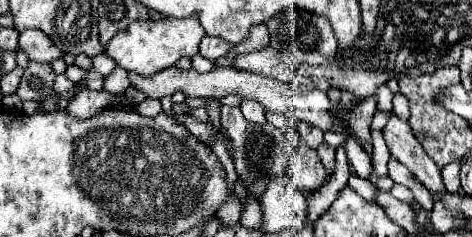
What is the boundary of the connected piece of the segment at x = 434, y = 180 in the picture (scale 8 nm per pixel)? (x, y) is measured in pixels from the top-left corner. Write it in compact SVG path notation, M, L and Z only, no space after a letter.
M393 111L389 113L389 121L383 129L383 137L387 141L387 147L391 155L405 163L409 171L431 191L431 195L445 193L443 181L441 181L441 169L429 159L425 149L421 147L419 139L415 137L411 125L397 117Z

